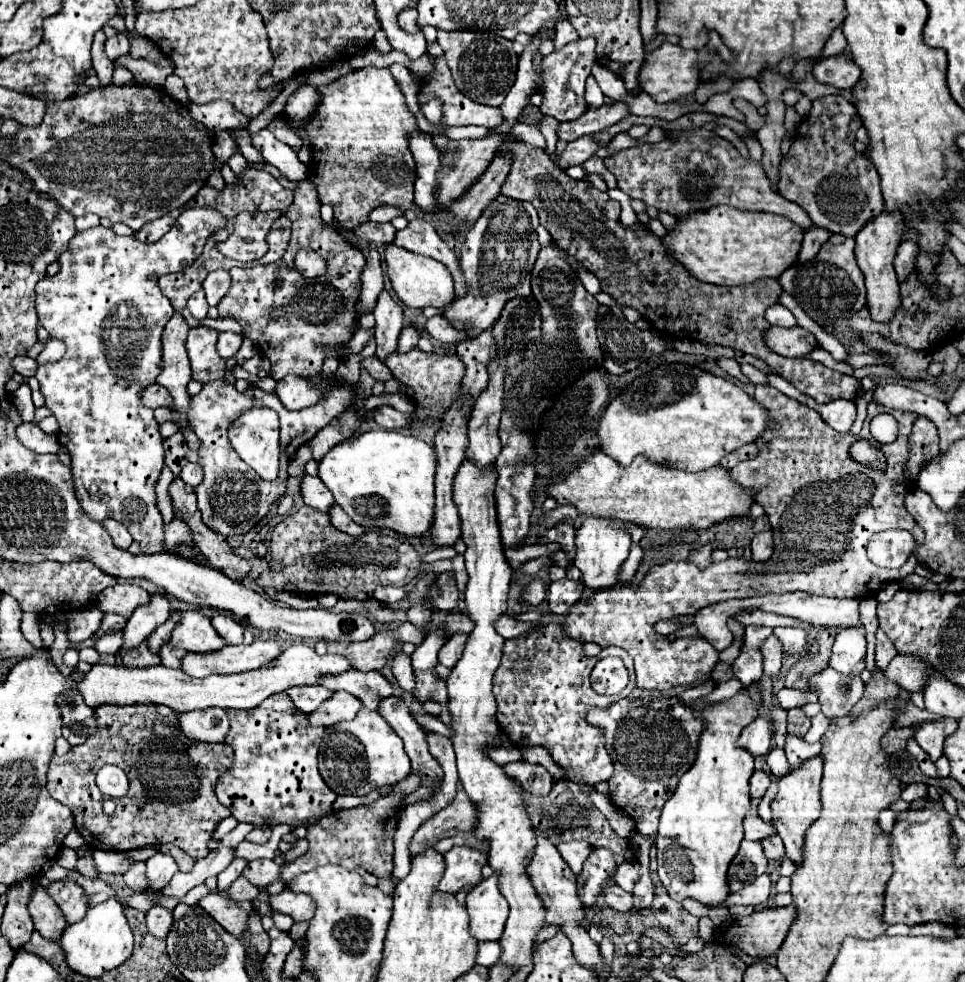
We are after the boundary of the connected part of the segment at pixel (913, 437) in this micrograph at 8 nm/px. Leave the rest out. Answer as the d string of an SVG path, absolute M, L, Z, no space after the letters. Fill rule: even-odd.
M919 417L913 425L913 431L909 435L909 459L907 459L907 469L905 475L907 479L911 479L913 483L917 483L919 479L919 471L933 459L939 455L939 435L937 435L937 427L933 425L933 421Z

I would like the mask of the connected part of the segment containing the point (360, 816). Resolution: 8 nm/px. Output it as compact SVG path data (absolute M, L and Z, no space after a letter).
M409 775L401 783L397 783L395 793L381 797L373 805L355 807L347 811L333 811L331 815L321 817L315 825L307 827L307 841L309 841L307 853L291 863L281 865L281 881L289 885L297 875L307 873L321 865L341 865L349 871L363 867L375 877L391 877L393 873L393 835L397 829L397 815L401 811L399 807L401 807L403 797L415 791L419 785L421 785L419 777Z

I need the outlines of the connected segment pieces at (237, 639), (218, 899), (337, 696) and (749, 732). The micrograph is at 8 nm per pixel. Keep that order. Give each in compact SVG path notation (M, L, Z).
M217 613L217 615L213 615L211 623L213 623L215 631L219 631L219 635L223 635L223 639L227 639L227 643L231 643L231 645L243 643L245 627L239 621L235 621L231 615Z
M207 895L201 903L199 903L207 913L211 913L211 917L233 937L241 937L241 933L247 927L247 919L251 915L251 903L249 901L229 901L221 895Z
M335 691L323 705L319 705L307 719L313 727L329 727L341 721L349 721L357 715L361 703L351 693Z
M759 717L741 731L739 739L735 741L735 747L749 751L753 757L767 755L771 749L771 737L773 737L773 731L771 731L769 719Z

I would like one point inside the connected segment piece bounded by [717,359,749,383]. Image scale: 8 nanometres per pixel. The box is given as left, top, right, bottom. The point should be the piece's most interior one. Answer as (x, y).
(731, 366)

